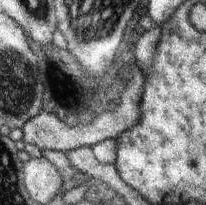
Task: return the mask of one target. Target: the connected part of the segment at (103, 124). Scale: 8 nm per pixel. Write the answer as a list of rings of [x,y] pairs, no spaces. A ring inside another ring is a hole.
[[[132,66],[132,76],[128,84],[123,86],[122,94],[118,94],[118,102],[112,110],[106,110],[99,115],[94,114],[94,118],[86,122],[69,123],[63,121],[58,115],[48,111],[42,111],[38,116],[32,117],[22,129],[23,142],[32,143],[43,153],[47,151],[62,151],[63,153],[82,148],[82,146],[91,147],[96,142],[102,142],[105,138],[115,139],[121,132],[135,126],[138,118],[138,104],[142,94],[143,76],[136,68]]]

